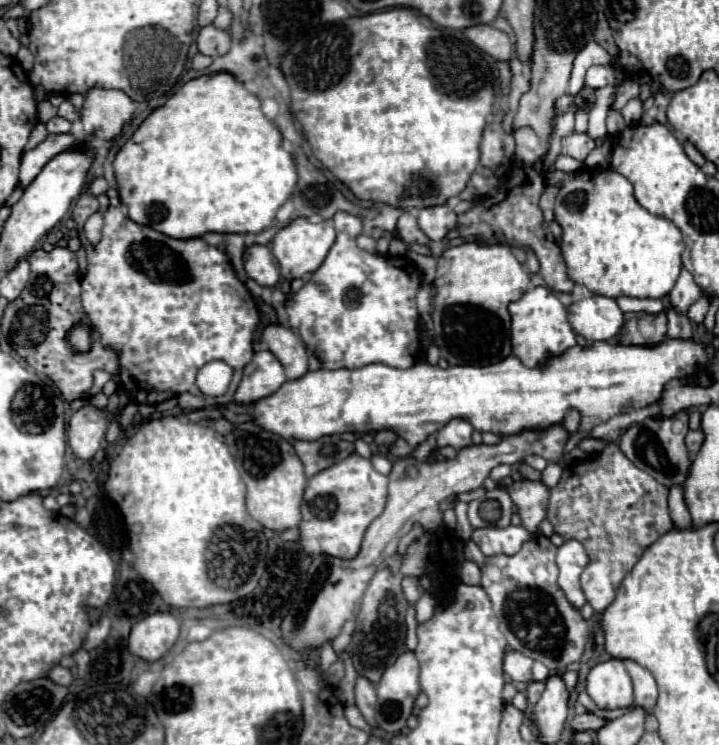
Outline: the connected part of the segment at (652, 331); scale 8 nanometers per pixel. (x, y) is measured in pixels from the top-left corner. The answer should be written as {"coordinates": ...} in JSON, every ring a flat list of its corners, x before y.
{"coordinates":[[626,314,624,330,620,332,622,344,656,344,666,338,666,314,646,314,640,316]]}

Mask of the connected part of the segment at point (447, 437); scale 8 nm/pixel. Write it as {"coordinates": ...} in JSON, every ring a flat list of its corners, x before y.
{"coordinates":[[454,418,438,432,438,446,452,446,456,450,462,450,472,444,472,432,474,430,468,426,468,422]]}

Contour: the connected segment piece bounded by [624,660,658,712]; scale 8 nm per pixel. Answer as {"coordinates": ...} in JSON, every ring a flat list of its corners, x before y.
{"coordinates":[[626,660,624,666,634,684,634,706,640,706,640,708,652,712,652,708,656,706,656,700,658,700,658,686,656,686,654,676,646,668,638,666,636,662]]}

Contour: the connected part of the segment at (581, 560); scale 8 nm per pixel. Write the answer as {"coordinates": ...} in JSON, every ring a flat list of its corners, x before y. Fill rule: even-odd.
{"coordinates":[[576,540,564,542,564,546,558,548,556,564,560,570,558,586,564,590,568,602,580,610,586,604,586,598,580,588,580,574,588,564,588,554,586,554,584,546]]}

